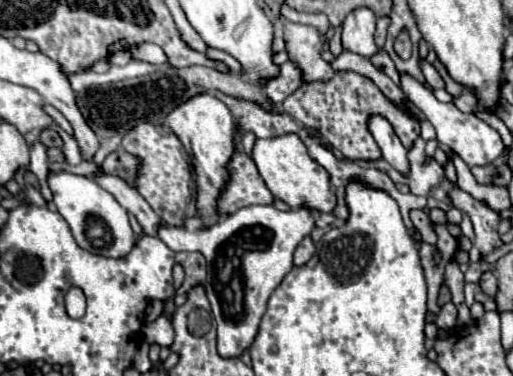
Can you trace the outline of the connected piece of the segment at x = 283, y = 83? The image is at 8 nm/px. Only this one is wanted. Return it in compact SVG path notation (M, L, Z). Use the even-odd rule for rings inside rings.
M287 61L287 63L281 65L279 75L271 77L265 85L259 85L259 89L261 89L271 101L275 101L277 105L281 105L283 99L285 99L287 95L291 95L299 85L301 85L299 69L297 69L295 65L291 65L291 61Z

